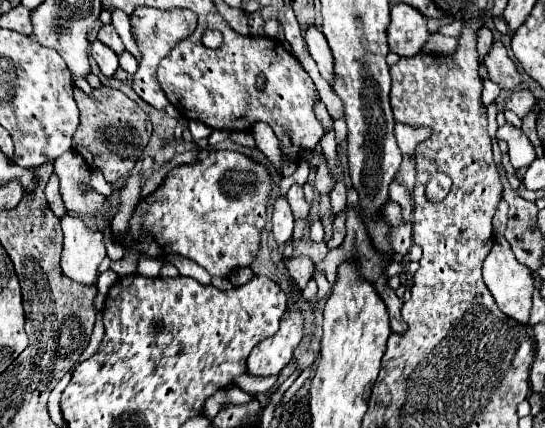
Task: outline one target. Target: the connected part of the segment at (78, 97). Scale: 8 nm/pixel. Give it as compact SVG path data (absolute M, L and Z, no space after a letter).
M75 88L73 96L81 112L79 128L73 134L73 150L83 156L89 168L101 170L105 180L113 184L131 172L151 138L153 126L147 114L119 90L95 88L91 94L85 94L83 90Z

